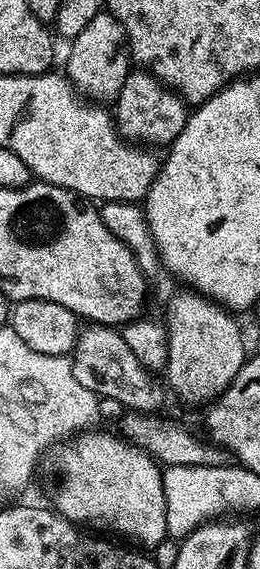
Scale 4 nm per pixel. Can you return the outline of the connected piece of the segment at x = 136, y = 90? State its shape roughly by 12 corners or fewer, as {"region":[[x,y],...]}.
{"region":[[132,69],[113,103],[120,135],[169,145],[188,104],[156,75]]}

